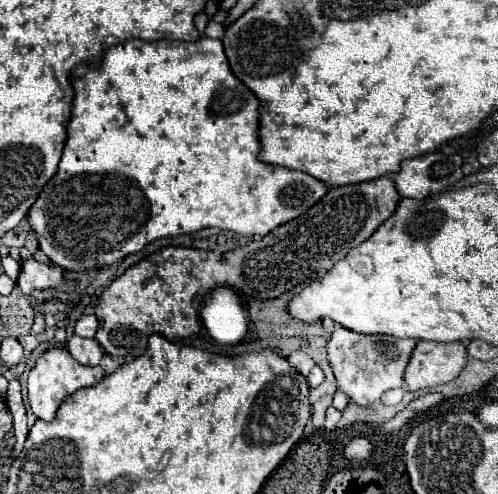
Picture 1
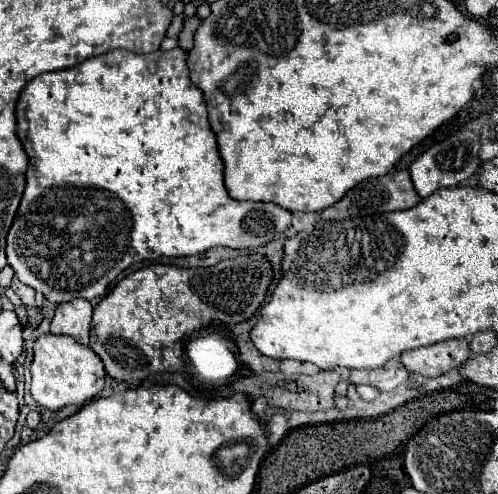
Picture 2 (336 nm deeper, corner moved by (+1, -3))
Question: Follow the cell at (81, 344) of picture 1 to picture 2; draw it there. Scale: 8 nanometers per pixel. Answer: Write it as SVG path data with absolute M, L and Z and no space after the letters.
M73 299L55 309L55 317L51 321L51 333L69 335L79 345L89 343L89 323L91 323L91 303L85 299Z

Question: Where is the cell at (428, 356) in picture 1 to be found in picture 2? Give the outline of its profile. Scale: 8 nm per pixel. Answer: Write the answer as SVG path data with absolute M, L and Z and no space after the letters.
M449 339L401 353L403 367L423 377L439 377L451 369L459 369L467 359L469 343L465 339Z

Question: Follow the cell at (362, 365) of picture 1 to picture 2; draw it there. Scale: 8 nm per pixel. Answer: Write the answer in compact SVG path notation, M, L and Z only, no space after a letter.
M393 357L383 367L377 367L377 369L351 369L349 381L353 385L367 383L377 387L379 391L393 391L397 385L405 383L407 377L409 377L409 371Z

